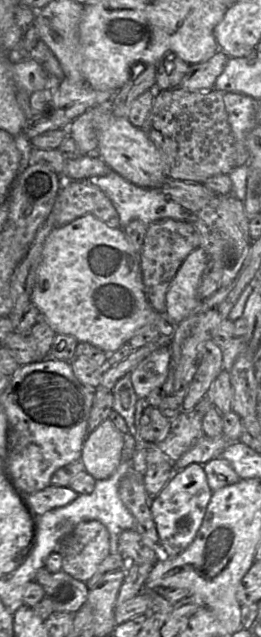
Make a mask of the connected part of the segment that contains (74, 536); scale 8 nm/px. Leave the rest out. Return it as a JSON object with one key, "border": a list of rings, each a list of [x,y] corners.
{"border":[[[97,520],[82,521],[62,540],[62,570],[75,579],[89,581],[110,554],[110,534]]]}

